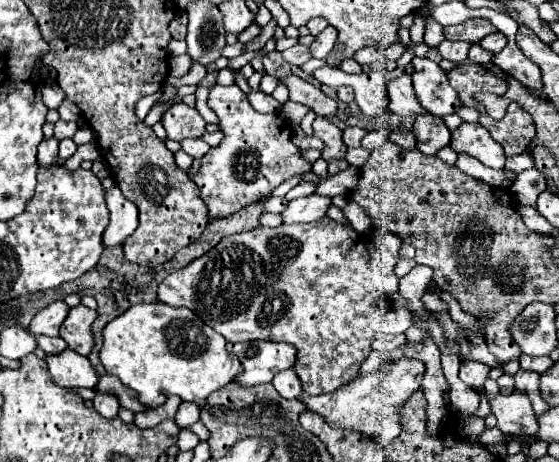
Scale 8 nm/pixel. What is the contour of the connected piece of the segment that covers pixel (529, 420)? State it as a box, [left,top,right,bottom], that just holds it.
[488,390,538,444]

